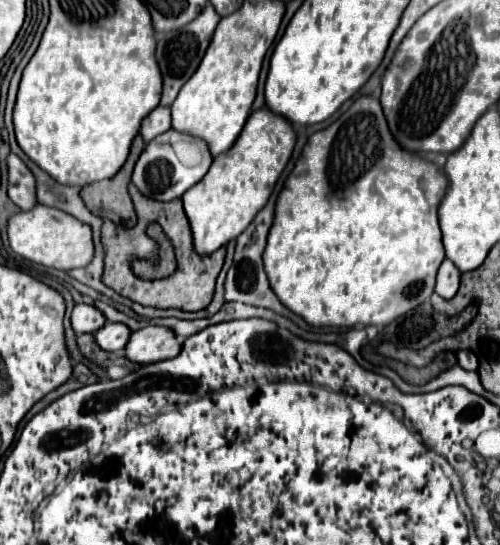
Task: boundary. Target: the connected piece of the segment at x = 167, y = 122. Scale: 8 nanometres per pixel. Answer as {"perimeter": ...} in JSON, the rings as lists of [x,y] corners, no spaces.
{"perimeter":[[[156,106],[142,122],[140,134],[144,138],[144,142],[150,142],[154,136],[166,132],[172,126],[172,118],[170,118],[170,106]]]}

